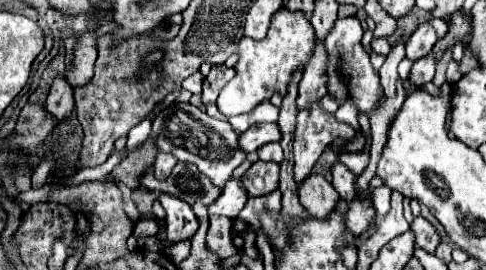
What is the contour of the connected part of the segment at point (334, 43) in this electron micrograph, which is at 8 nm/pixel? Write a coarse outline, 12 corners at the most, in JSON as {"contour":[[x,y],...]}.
{"contour":[[356,17],[328,33],[328,93],[368,115],[382,99]]}

